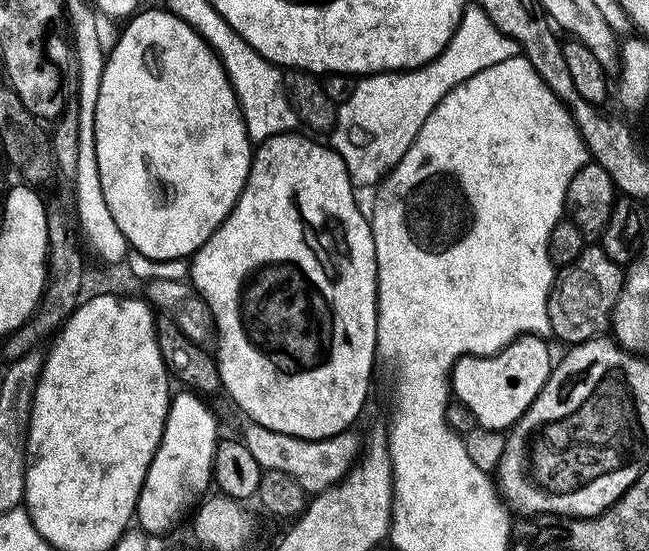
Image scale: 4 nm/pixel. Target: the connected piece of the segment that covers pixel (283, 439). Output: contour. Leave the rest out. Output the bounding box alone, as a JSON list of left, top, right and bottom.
[244,423,362,496]

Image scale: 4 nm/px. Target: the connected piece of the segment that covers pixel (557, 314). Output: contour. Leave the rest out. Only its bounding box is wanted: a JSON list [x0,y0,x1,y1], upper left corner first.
[548,247,624,347]

